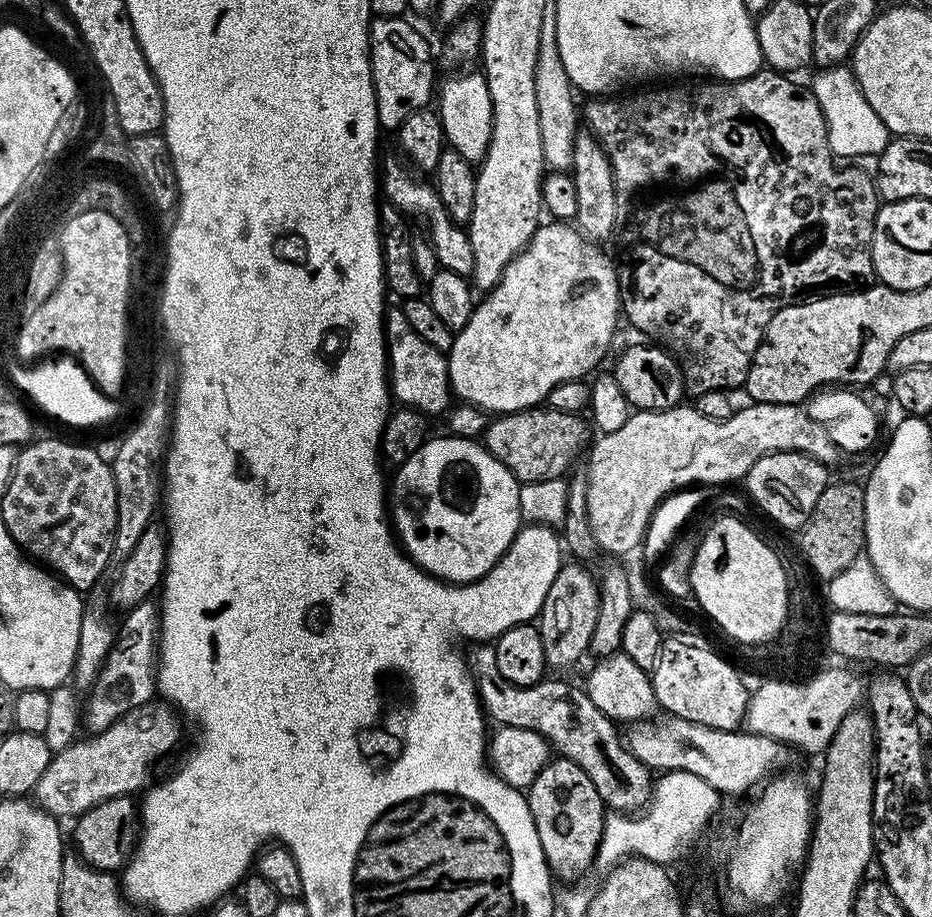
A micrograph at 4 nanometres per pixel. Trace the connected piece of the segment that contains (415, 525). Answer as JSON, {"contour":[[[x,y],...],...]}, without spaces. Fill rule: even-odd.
{"contour":[[[451,434],[443,435],[436,436],[433,440],[432,437],[425,439],[424,443],[420,445],[420,449],[414,454],[410,454],[410,458],[397,467],[401,468],[396,472],[396,481],[390,484],[390,524],[402,545],[403,551],[411,556],[412,561],[424,569],[425,572],[429,572],[437,580],[443,580],[449,584],[472,584],[475,580],[483,578],[504,557],[504,553],[512,545],[512,539],[515,538],[522,527],[520,518],[521,483],[516,479],[513,472],[506,470],[506,466],[502,466],[502,462],[498,462],[498,458],[494,458],[489,454],[483,443],[466,437]]]}

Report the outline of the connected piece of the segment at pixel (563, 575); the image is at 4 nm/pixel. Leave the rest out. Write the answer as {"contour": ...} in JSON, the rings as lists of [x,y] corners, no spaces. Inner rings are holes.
{"contour":[[[580,562],[561,563],[544,599],[538,617],[538,627],[544,643],[544,662],[549,669],[574,667],[584,655],[589,655],[592,647],[600,597],[594,594],[593,581],[584,580],[584,568],[585,565]]]}

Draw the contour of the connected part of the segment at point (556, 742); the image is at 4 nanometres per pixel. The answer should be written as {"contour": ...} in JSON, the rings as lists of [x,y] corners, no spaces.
{"contour":[[[480,646],[475,649],[476,664],[474,660],[474,676],[478,681],[478,695],[481,705],[489,717],[492,716],[497,721],[497,725],[505,728],[529,728],[538,734],[542,734],[545,740],[553,749],[556,748],[561,757],[586,770],[586,778],[594,782],[594,790],[602,797],[605,805],[612,810],[632,810],[640,799],[645,799],[654,776],[649,767],[642,763],[628,748],[627,743],[622,739],[622,732],[619,732],[617,721],[610,719],[594,702],[590,702],[587,691],[583,687],[575,688],[572,684],[567,684],[564,680],[545,679],[539,684],[529,688],[516,688],[502,674],[498,674],[496,665],[496,650],[492,646]]]}

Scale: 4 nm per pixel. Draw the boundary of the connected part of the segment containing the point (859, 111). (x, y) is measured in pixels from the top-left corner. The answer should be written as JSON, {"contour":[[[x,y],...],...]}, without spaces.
{"contour":[[[837,66],[817,71],[817,76],[810,83],[810,90],[818,102],[828,127],[828,145],[833,157],[840,156],[872,156],[879,157],[888,145],[890,133],[888,127],[874,114],[870,102],[862,94],[851,67]]]}

